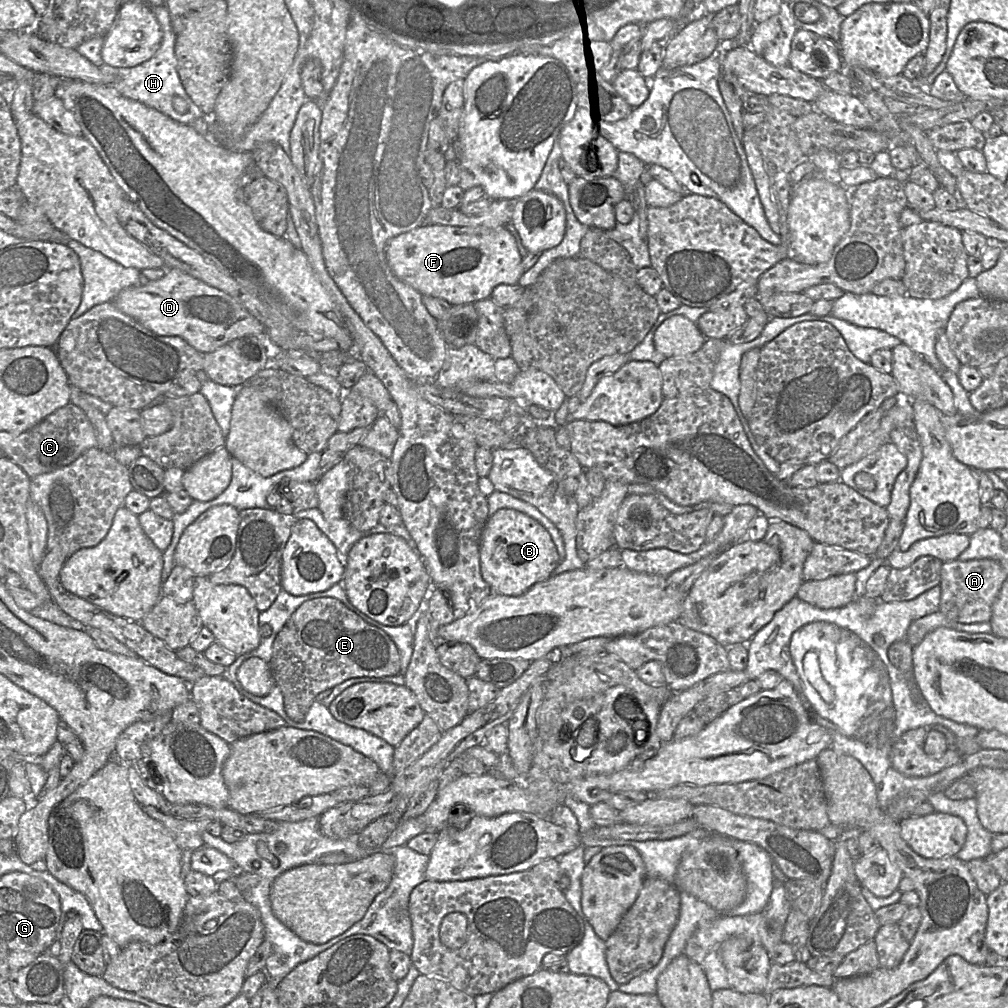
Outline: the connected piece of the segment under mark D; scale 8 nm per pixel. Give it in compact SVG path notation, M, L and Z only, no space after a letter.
M176 268L161 279L122 290L113 302L155 334L180 337L203 354L237 338L265 336L264 326L233 297Z

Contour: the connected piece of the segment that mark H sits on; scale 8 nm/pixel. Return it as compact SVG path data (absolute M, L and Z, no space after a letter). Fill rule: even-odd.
M166 5L152 7L152 11L162 31L160 46L152 58L134 67L112 67L104 63L99 69L105 75L114 76L111 85L107 86L114 88L122 96L153 108L176 122L189 125L204 114L193 102L181 83L175 56L176 34L173 31L170 14ZM174 97L181 97L186 101L188 105L186 113L180 114L174 110L172 105Z

